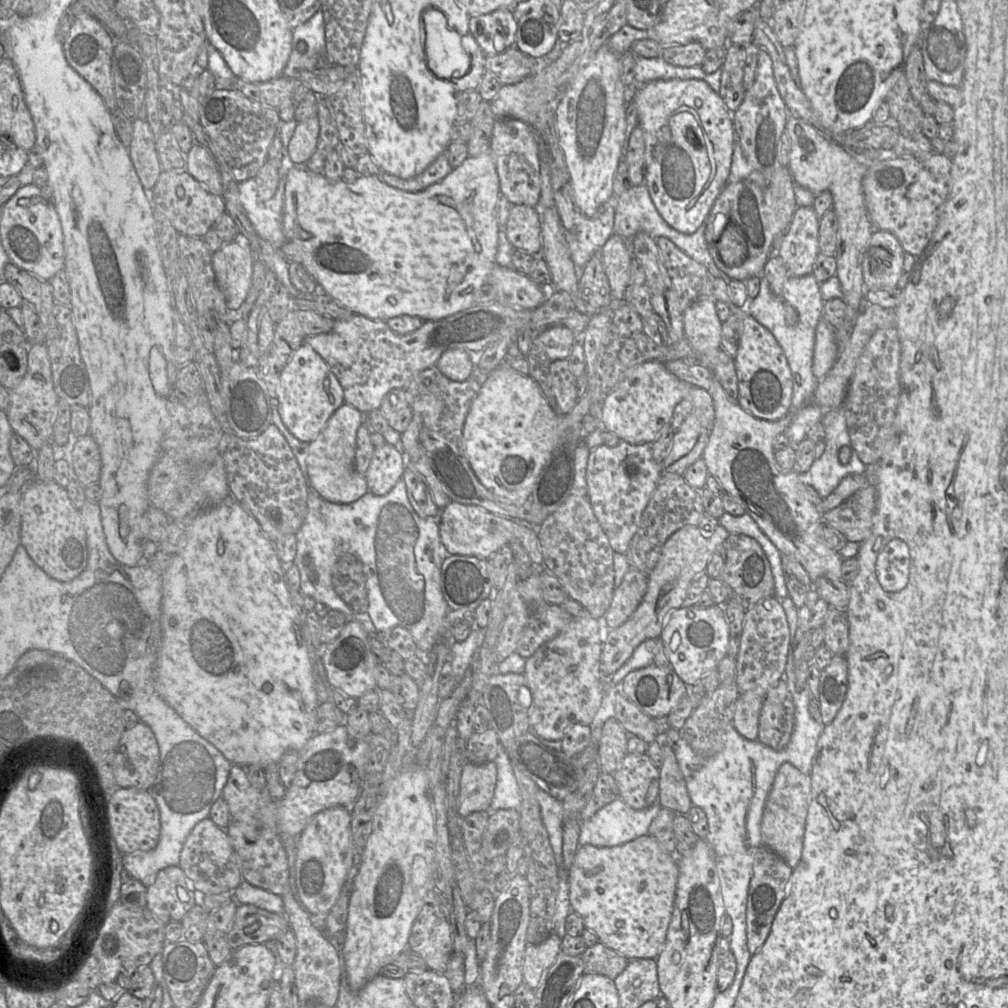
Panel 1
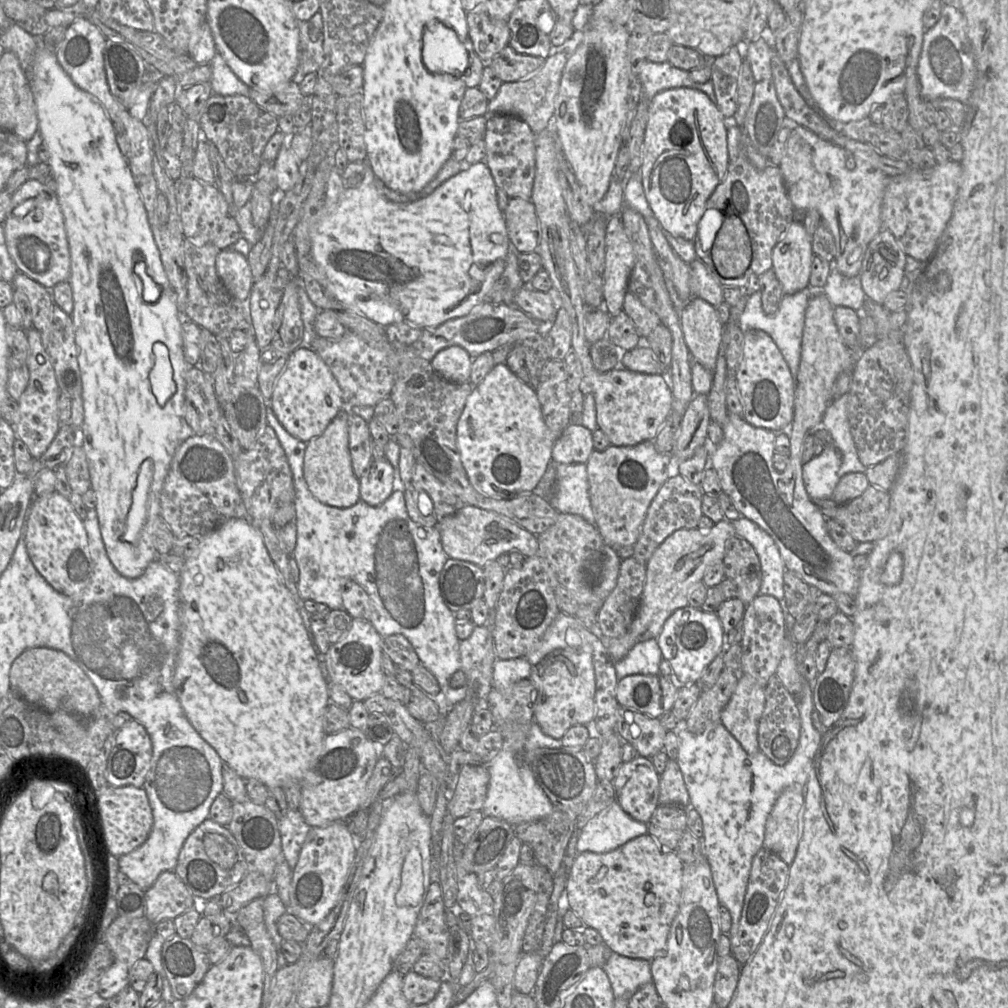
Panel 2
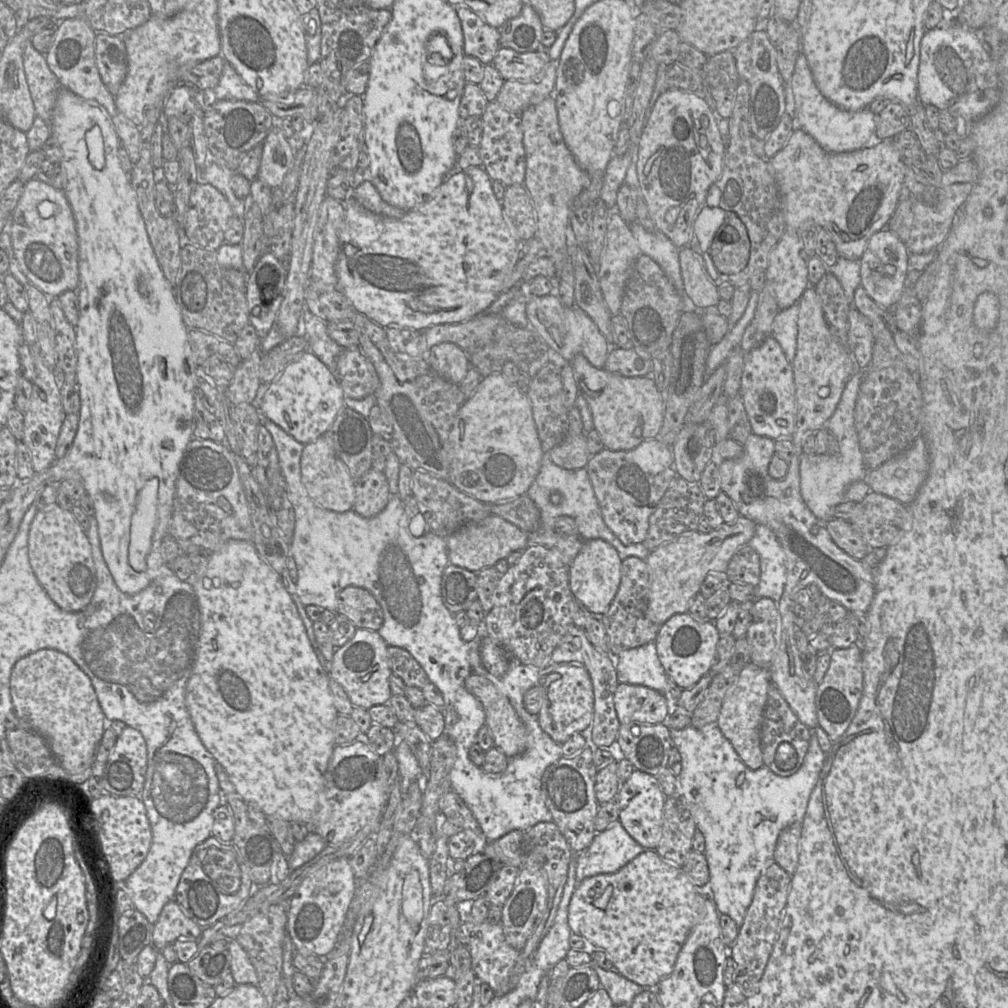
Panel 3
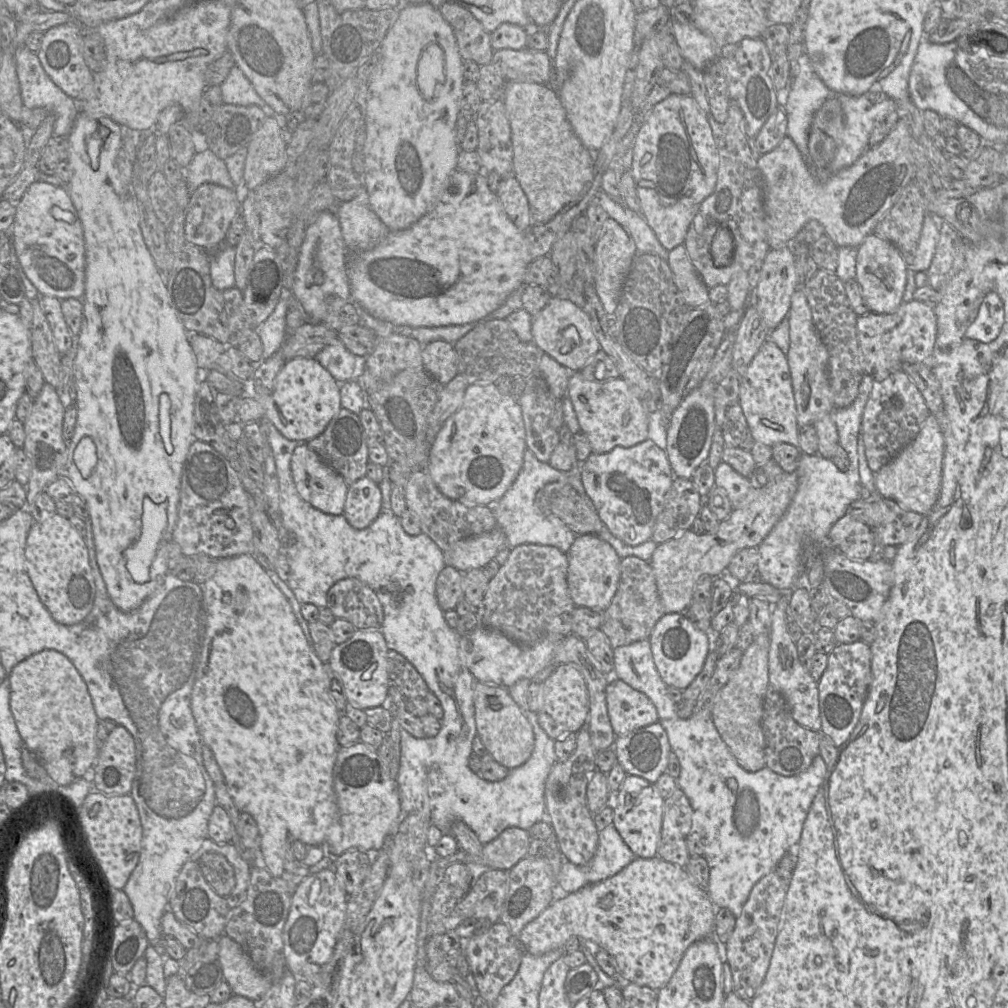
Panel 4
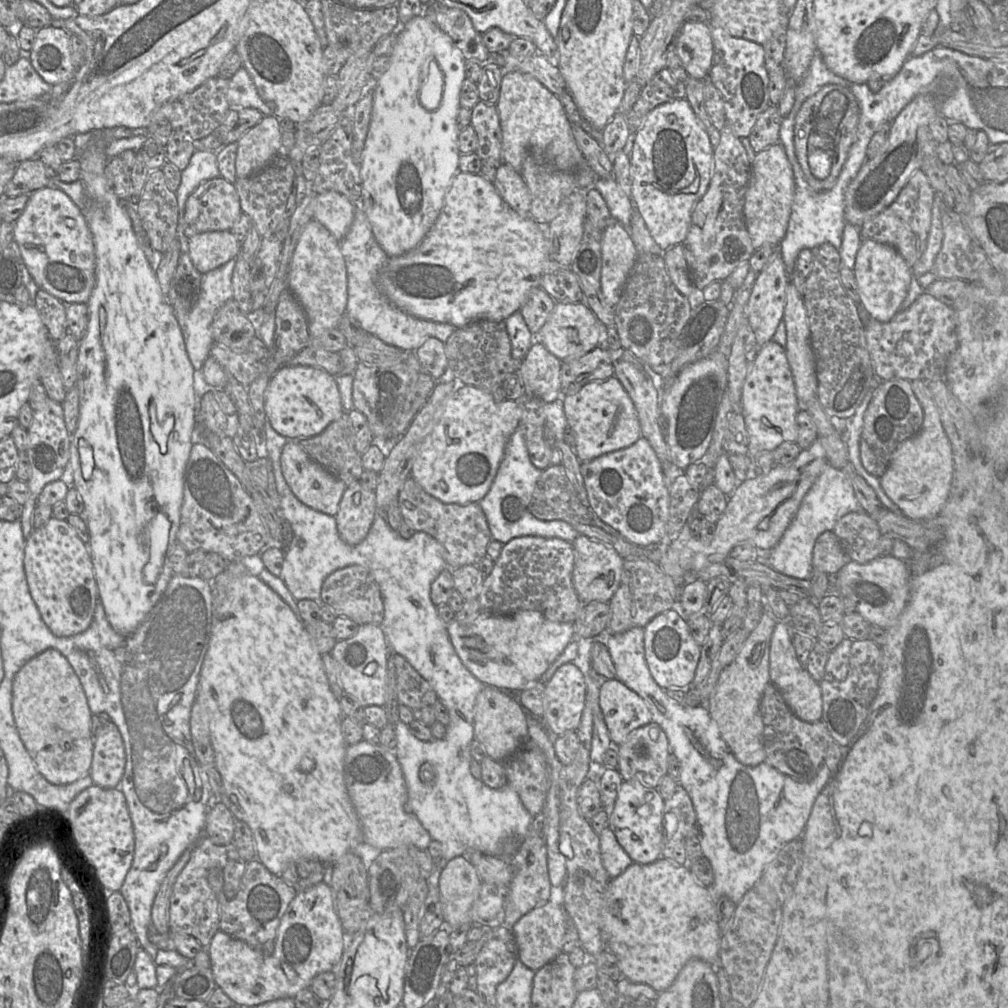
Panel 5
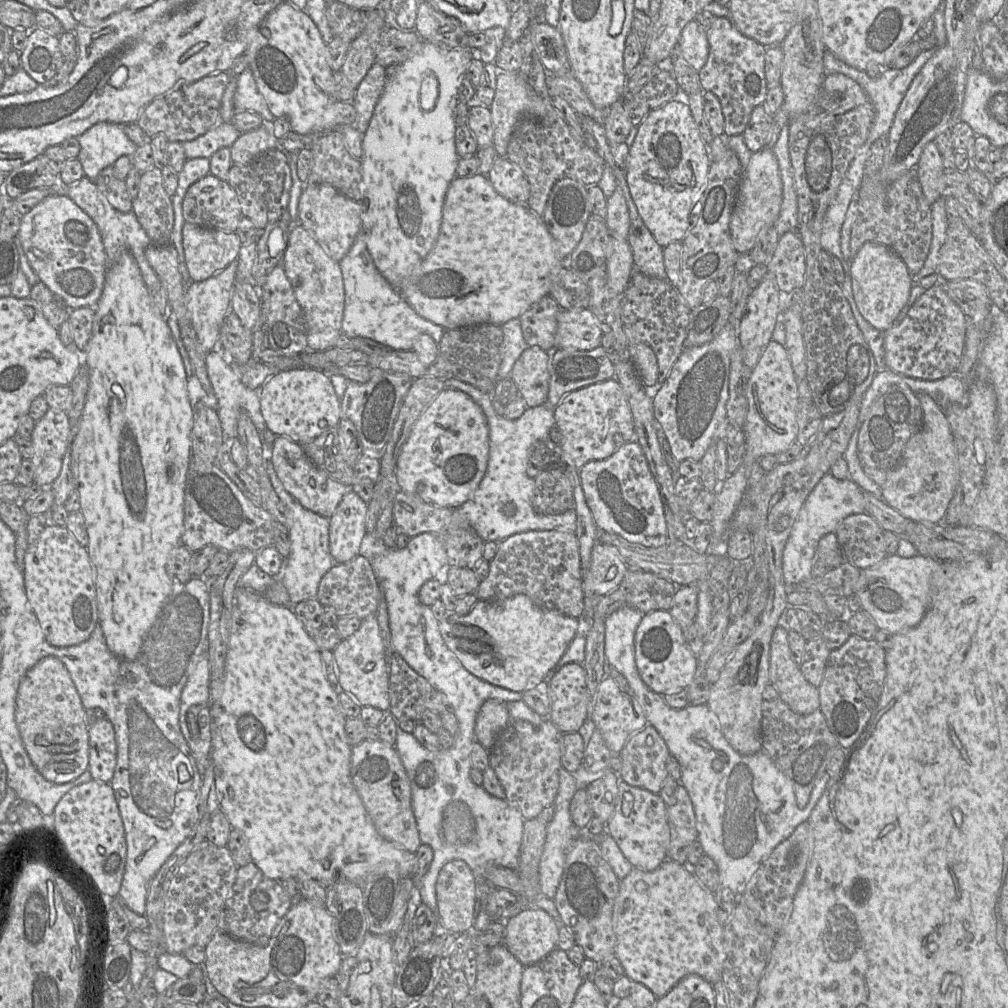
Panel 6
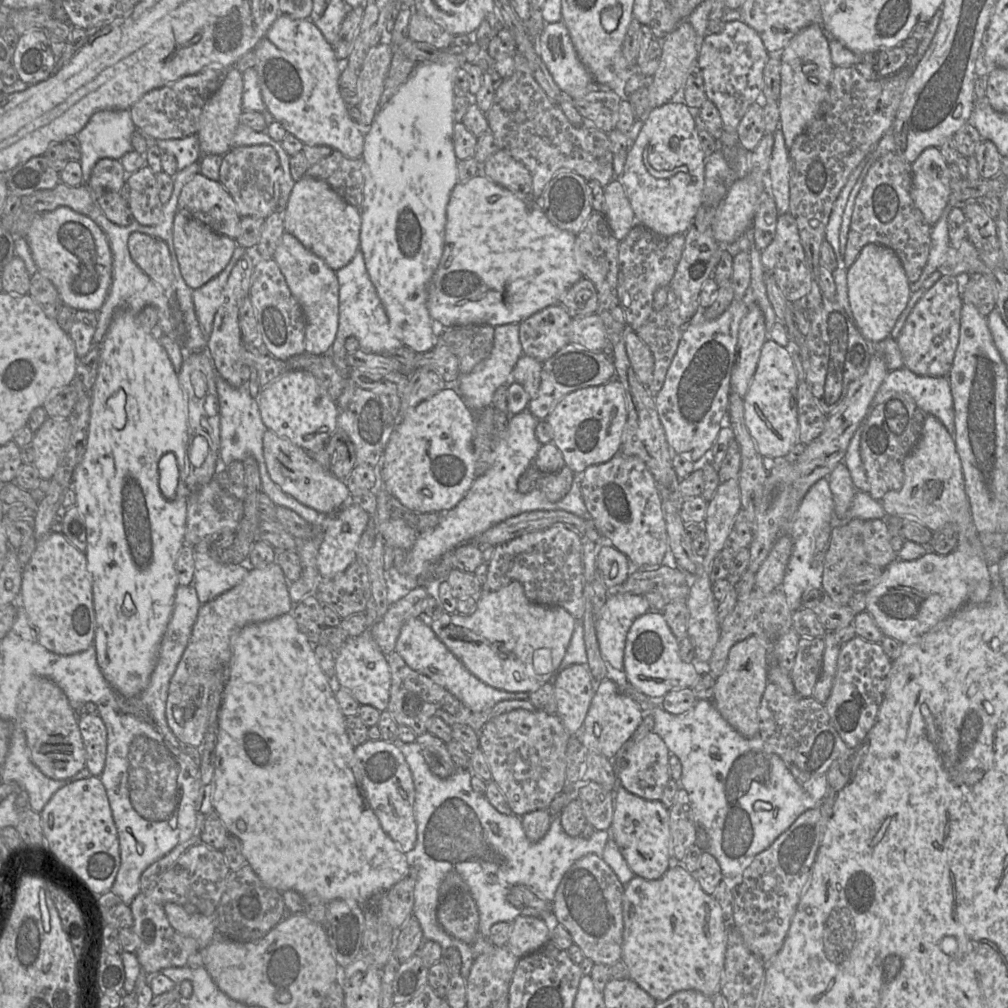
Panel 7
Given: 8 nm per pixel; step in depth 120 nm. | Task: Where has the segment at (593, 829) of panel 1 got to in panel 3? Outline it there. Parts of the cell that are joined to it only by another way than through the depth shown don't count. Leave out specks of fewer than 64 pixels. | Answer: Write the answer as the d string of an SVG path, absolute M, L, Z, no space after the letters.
M619 820L596 833L590 846L574 853L577 883L598 874L614 873L645 851L624 829Z

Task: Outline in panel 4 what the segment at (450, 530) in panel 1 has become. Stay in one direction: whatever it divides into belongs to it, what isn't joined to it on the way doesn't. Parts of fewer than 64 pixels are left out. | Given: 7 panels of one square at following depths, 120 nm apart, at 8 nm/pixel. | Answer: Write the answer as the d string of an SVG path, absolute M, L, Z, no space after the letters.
M496 526L489 532L455 543L450 550L443 552L445 563L460 572L476 568L482 569L495 558L503 546L507 546L506 535L501 528Z

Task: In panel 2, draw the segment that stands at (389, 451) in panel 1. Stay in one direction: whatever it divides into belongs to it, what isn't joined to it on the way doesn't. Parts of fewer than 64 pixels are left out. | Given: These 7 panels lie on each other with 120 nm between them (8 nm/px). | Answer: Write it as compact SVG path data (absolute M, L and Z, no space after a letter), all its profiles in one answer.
M386 457L372 458L359 482L360 499L370 506L380 506L393 492L394 468Z

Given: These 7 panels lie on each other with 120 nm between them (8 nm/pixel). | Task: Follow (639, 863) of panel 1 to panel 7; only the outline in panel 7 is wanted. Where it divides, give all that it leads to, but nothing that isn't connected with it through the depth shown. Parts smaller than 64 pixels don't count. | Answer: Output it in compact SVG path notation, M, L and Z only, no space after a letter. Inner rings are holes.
M673 863L659 879L647 880L635 875L625 885L623 902L623 942L621 960L629 970L630 979L657 1002L682 990L696 990L708 997L720 993L727 948L728 924L720 905L707 894L693 874L681 863ZM518 916L505 945L519 959L543 947L551 939L551 930L545 920L532 916Z

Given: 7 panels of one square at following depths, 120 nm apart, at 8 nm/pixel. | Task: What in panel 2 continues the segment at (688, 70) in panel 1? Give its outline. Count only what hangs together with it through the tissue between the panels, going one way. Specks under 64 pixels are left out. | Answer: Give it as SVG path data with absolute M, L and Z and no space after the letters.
M646 60L642 62L637 76L647 101L663 90L687 87L704 92L715 105L717 103L711 80L706 83L694 82L688 71L676 68L667 61L654 63Z

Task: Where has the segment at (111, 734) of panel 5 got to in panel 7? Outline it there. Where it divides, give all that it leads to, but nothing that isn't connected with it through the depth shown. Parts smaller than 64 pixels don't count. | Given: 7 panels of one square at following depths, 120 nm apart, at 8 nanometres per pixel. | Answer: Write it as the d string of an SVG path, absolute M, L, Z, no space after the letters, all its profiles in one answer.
M78 715L78 726L86 751L85 767L99 777L104 769L107 751L107 729L99 715Z

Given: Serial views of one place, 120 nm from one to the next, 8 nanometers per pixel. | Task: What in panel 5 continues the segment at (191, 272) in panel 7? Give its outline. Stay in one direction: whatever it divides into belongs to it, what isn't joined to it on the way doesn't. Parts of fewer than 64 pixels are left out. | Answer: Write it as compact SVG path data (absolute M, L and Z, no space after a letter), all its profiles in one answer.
M230 230L195 234L188 239L188 253L195 268L205 274L241 253L241 243Z

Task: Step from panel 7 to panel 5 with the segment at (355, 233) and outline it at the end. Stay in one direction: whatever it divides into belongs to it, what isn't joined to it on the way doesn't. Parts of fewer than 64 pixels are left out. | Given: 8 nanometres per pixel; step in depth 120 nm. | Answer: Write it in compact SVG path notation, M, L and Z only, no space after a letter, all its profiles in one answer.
M333 190L315 194L312 198L312 217L341 241L352 225L357 204Z

